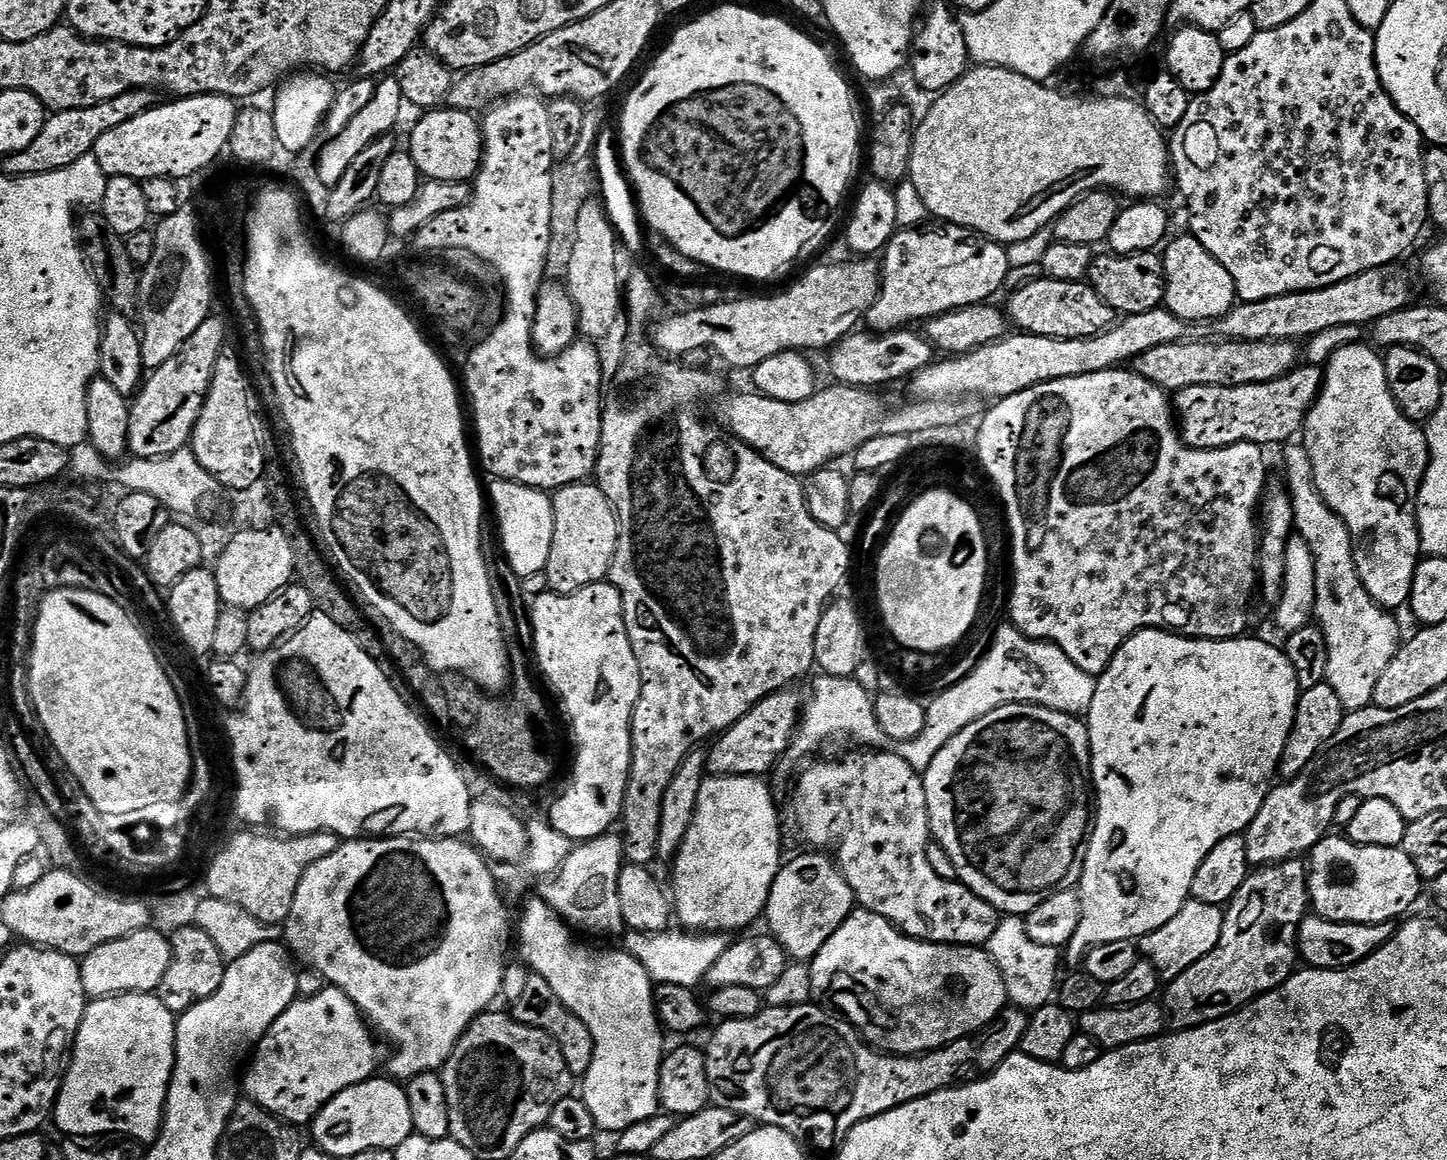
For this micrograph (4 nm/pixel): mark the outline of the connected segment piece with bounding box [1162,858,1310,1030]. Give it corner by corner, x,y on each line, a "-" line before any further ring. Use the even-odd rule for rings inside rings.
1303,859
1284,860
1280,864
1257,867
1246,878
1246,882
1242,882
1238,894
1234,894
1232,901
1226,905
1222,938
1218,938
1218,946
1214,946
1206,958
1194,962
1190,970
1182,970
1182,974
1167,981
1162,992
1162,1003
1170,1017
1171,1027
1176,1030
1196,1028
1200,1024
1229,1016
1236,1009
1285,984
1297,967
1296,939
1300,923
1309,912
1308,869

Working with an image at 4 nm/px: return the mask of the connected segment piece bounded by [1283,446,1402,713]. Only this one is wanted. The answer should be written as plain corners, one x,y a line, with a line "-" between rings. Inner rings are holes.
1302,446
1283,449
1284,468
1288,471
1286,487
1292,498
1292,522
1295,531
1303,537
1314,554
1316,571
1315,623
1326,638
1328,661
1326,682
1338,694
1345,713
1357,712
1369,707
1374,698
1374,686
1378,678
1390,666
1390,658
1401,646
1400,628
1391,611
1374,603
1362,586
1352,557
1352,535
1347,526
1324,505
1324,499
1316,488
1308,452

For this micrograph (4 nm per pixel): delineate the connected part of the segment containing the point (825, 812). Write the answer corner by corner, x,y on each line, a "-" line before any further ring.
894,750
852,751
856,752
844,752
841,756
830,757
829,760
813,759
807,765
809,768
796,780
796,789
792,792
792,820
796,823
796,828
800,831
801,838
808,843
807,847
812,850
831,850
834,853
837,868
840,869
840,872
846,878
852,893
856,895
856,904
866,909
867,912
873,912
882,918
886,918
891,922
893,928
899,928
900,931
912,936
915,940
925,940
931,944
987,945
990,934
994,934
994,930
1000,925
1001,913
997,912
994,906
990,906
982,898
978,898
978,894
971,892
959,880
938,878
938,874
934,874
934,870
930,866
930,861
926,859
926,850
930,843
930,829
928,827
928,807
926,806
923,775
916,772
914,766
910,766
910,762
903,760

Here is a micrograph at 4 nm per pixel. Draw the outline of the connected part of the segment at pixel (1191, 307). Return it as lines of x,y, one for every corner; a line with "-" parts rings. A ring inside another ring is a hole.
1185,234
1177,240
1171,240
1167,241
1162,252
1166,270
1164,304
1168,311
1185,322
1221,320
1238,303
1234,278
1230,278
1226,266
1222,266
1222,262
1218,262
1218,258
1214,258
1214,254
1210,254
1210,250
1206,250
1206,246
1202,246
1202,242
1198,242
1195,236

